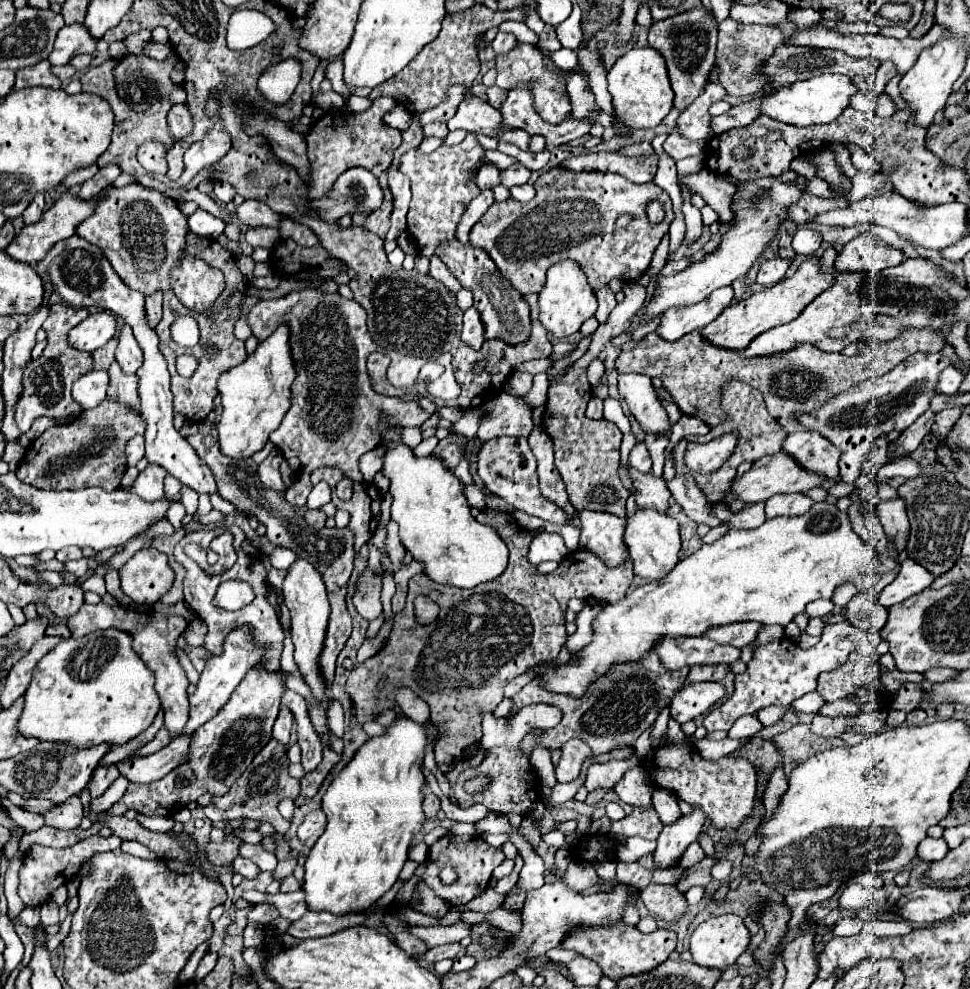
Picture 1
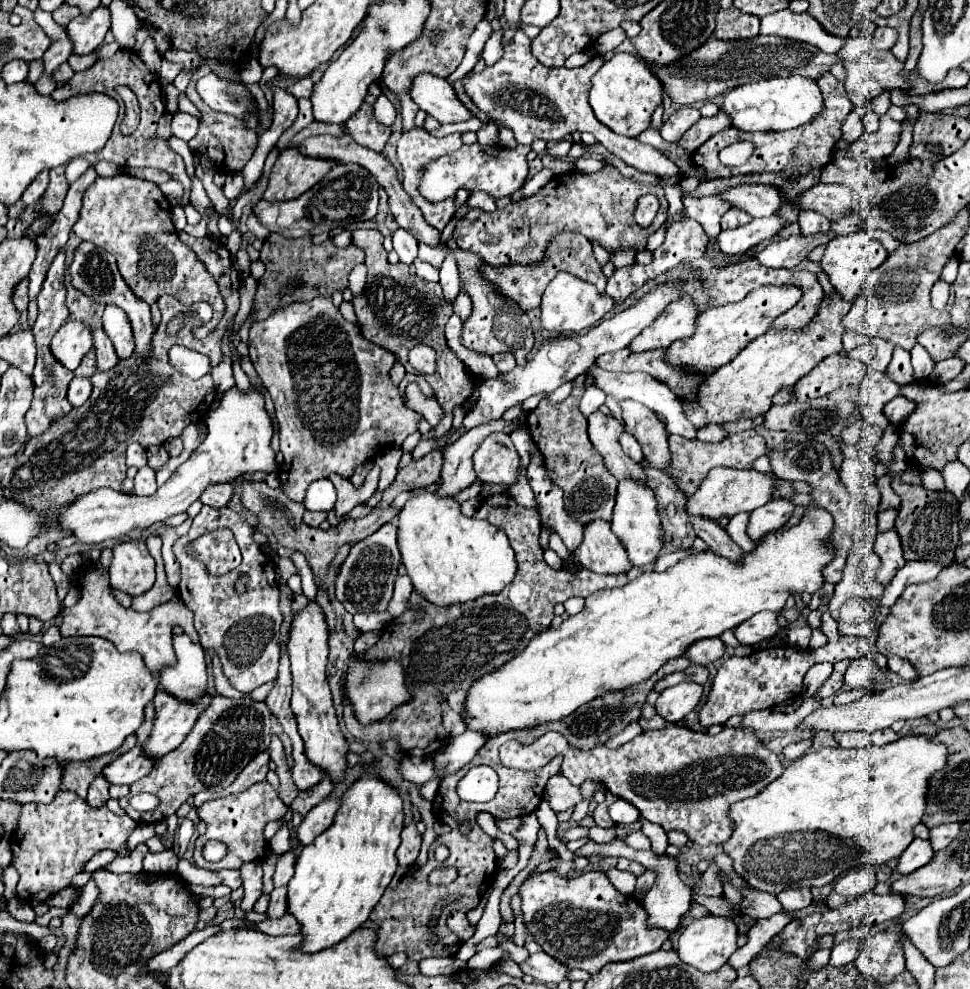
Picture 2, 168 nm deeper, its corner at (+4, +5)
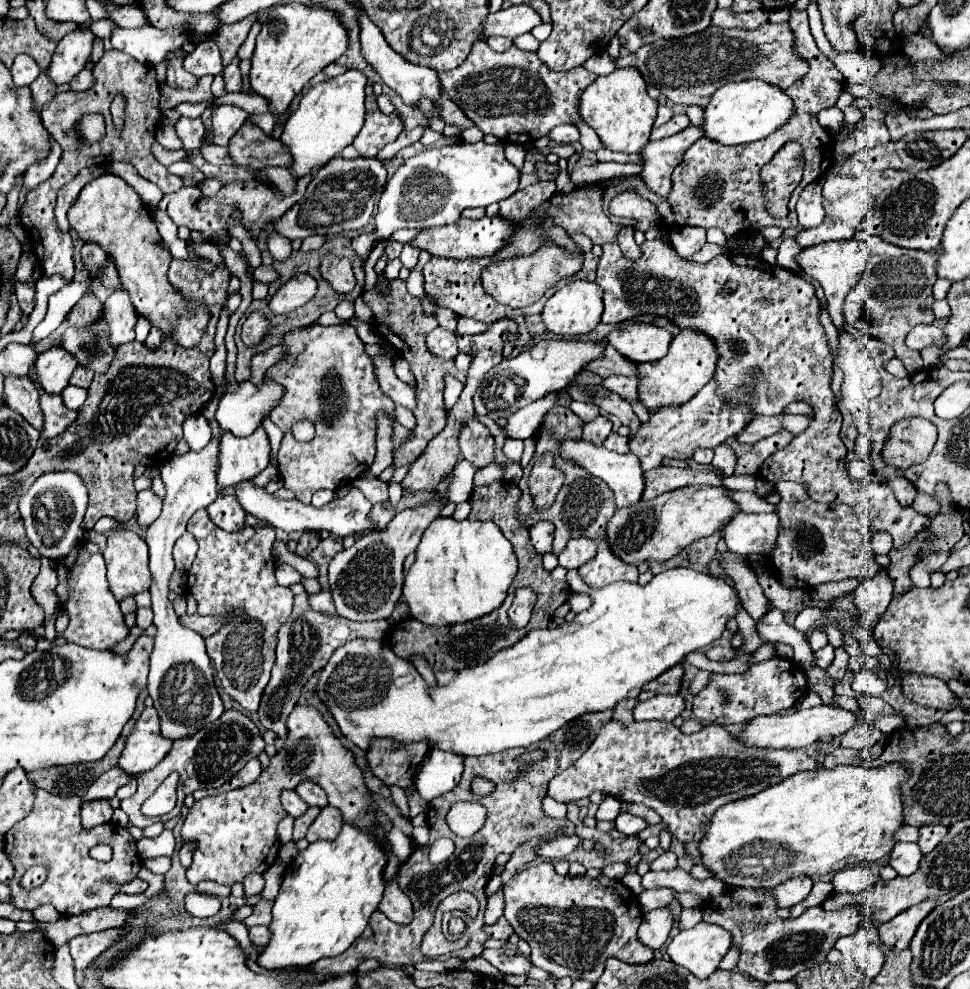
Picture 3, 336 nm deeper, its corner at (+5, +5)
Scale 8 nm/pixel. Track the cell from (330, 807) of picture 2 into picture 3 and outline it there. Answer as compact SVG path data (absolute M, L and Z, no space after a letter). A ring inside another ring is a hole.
M325 806L321 810L321 814L315 818L315 822L309 826L309 832L307 832L307 840L309 842L315 842L315 840L335 840L339 830L341 830L341 824L343 824L343 816L337 808L333 806Z

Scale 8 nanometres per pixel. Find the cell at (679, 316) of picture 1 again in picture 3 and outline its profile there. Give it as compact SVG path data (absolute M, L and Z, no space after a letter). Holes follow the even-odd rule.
M643 322L621 324L609 334L609 344L637 364L653 362L665 356L671 340L673 334L667 328Z

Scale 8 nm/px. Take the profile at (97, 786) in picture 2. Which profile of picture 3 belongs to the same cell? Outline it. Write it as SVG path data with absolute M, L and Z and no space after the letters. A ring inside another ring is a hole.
M91 800L89 804L83 804L81 820L83 820L85 828L93 828L97 824L109 822L111 814L113 814L113 808L111 808L109 800Z

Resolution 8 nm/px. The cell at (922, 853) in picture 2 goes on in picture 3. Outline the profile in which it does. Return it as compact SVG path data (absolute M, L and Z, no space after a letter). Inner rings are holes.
M897 842L889 864L897 870L899 876L909 876L919 868L919 862L923 858L923 852L919 852L915 842Z

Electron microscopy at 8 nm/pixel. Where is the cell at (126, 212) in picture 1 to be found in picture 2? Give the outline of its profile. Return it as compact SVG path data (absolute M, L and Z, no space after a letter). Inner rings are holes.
M134 176L96 178L96 182L84 192L80 218L74 224L74 234L80 240L88 240L106 252L110 252L120 268L122 278L130 290L146 304L158 302L162 294L170 294L184 306L194 302L208 302L214 308L214 316L208 324L192 328L194 338L204 340L220 322L224 314L224 300L216 286L216 280L208 276L206 268L196 260L194 252L178 240L172 224L172 206L154 182Z

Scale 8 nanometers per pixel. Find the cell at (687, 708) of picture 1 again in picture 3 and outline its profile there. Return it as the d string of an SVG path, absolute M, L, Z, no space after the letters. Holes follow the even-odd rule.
M681 694L675 696L653 696L645 702L639 702L633 710L635 720L675 720L685 710L685 698Z

